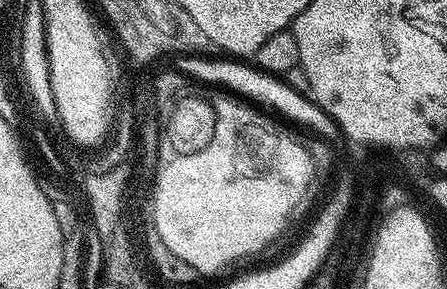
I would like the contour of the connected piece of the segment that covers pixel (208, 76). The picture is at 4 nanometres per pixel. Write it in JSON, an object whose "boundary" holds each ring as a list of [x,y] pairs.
{"boundary":[[[181,54],[174,59],[173,66],[178,72],[182,72],[186,77],[190,79],[197,78],[203,82],[209,82],[211,84],[217,83],[229,88],[234,88],[236,95],[241,98],[248,98],[250,101],[256,102],[258,105],[264,106],[266,109],[274,108],[277,112],[282,112],[289,120],[294,120],[297,124],[306,124],[309,128],[314,128],[314,133],[321,134],[325,127],[330,127],[331,121],[308,95],[302,94],[298,89],[292,88],[285,84],[285,82],[278,78],[276,75],[270,73],[264,73],[259,68],[250,65],[247,66],[245,62],[239,60],[230,60],[227,58],[221,58],[225,60],[207,60],[205,56],[199,56],[203,58],[197,58],[195,54]]]}

